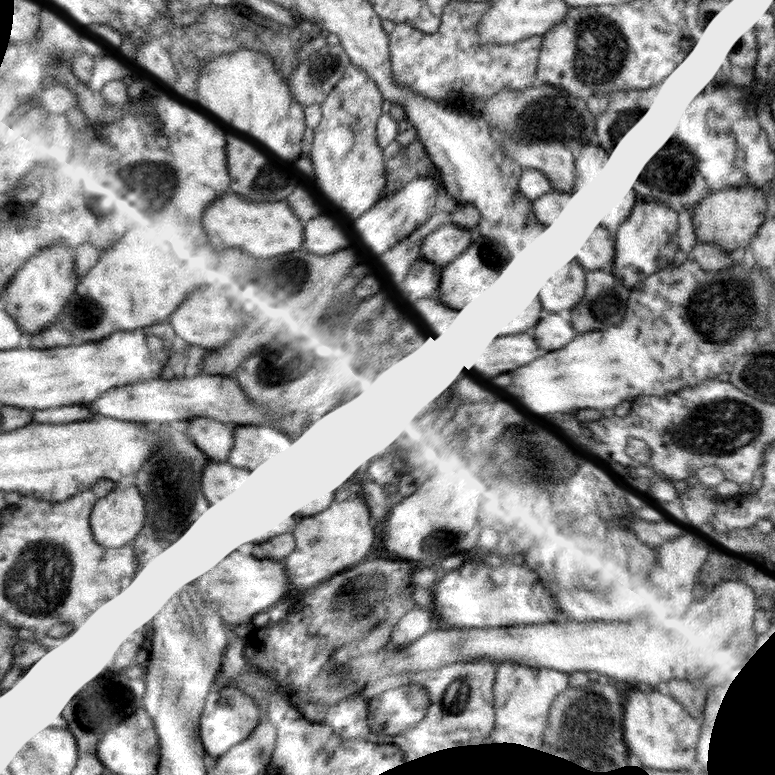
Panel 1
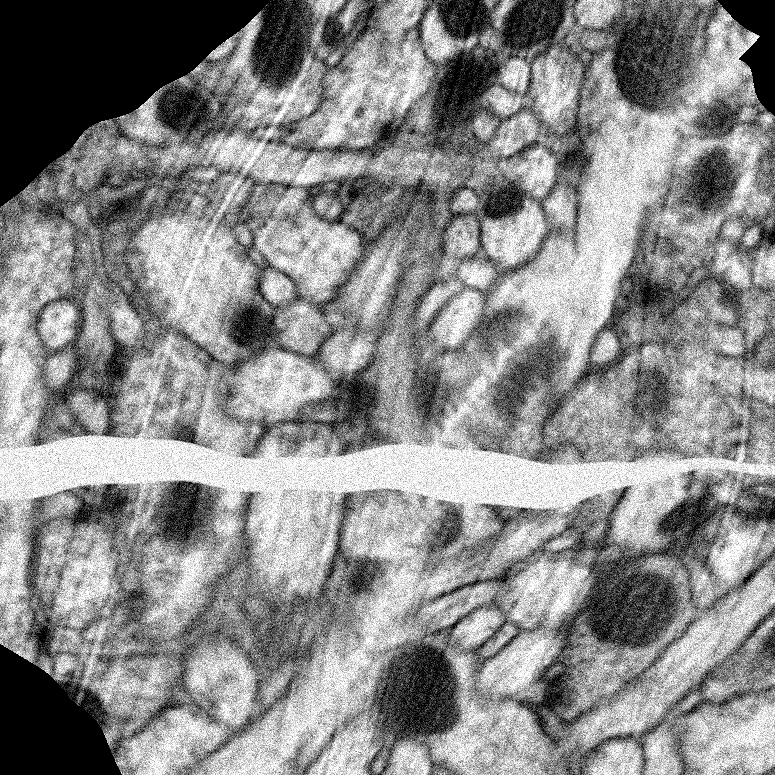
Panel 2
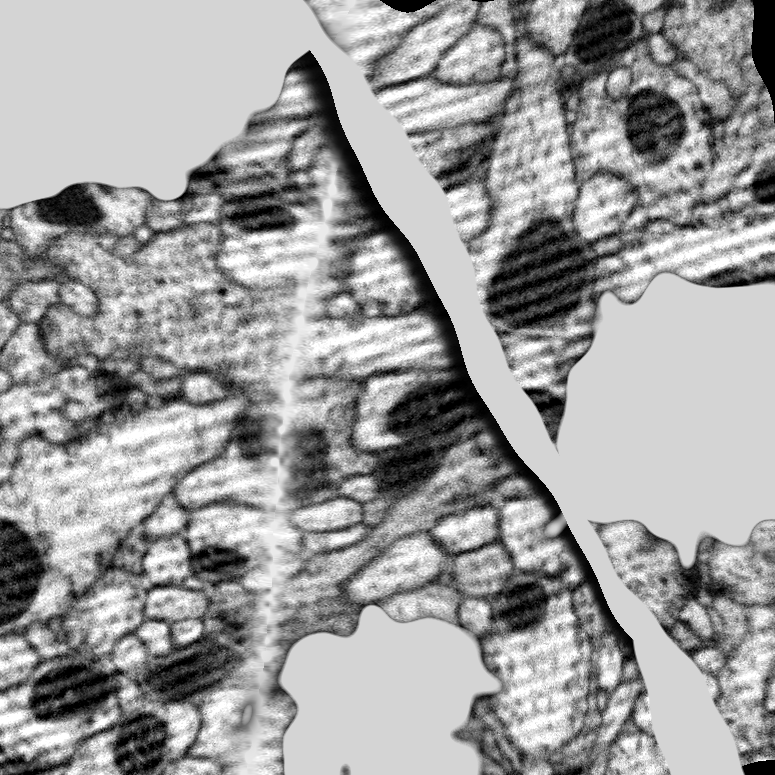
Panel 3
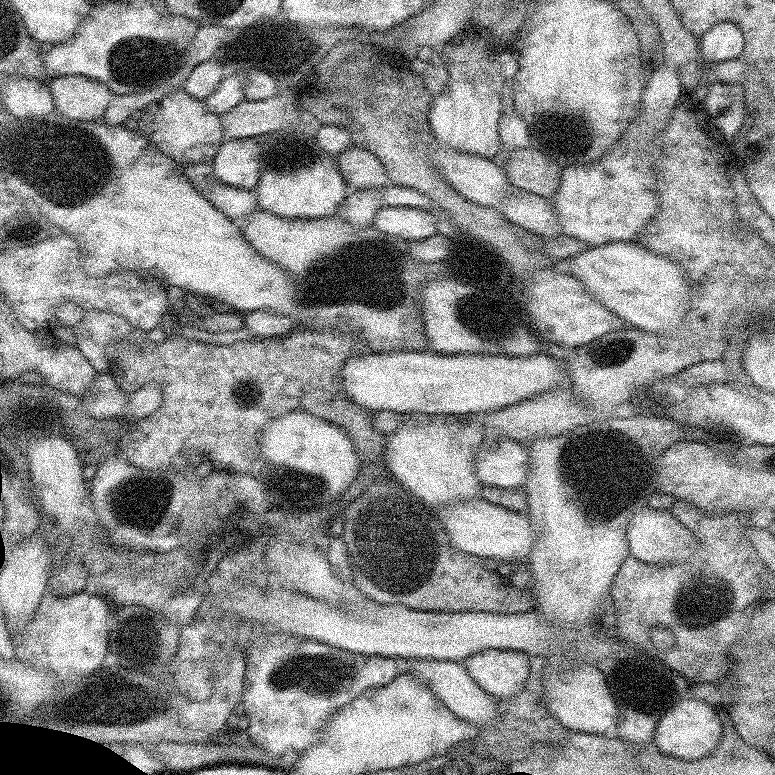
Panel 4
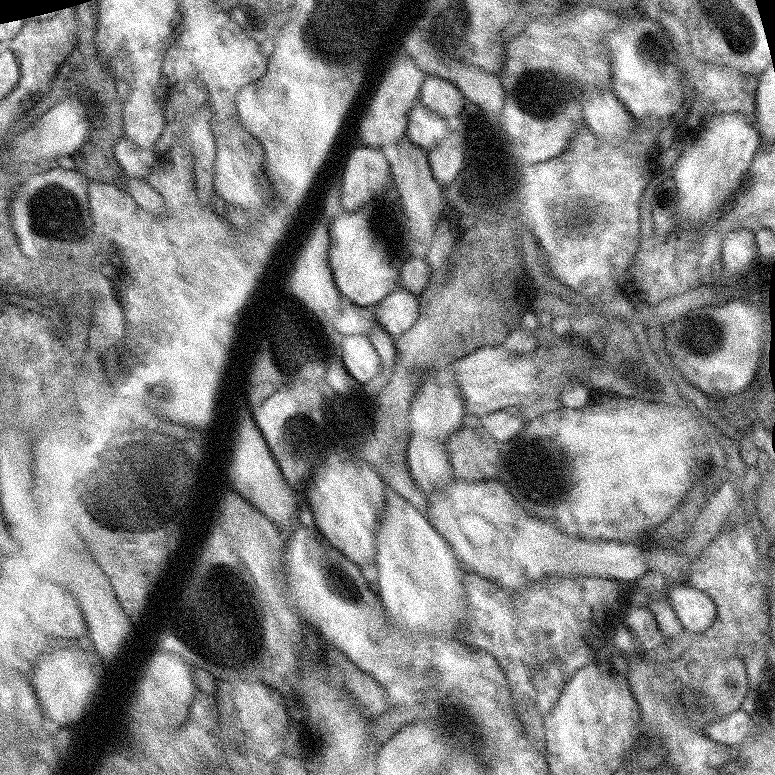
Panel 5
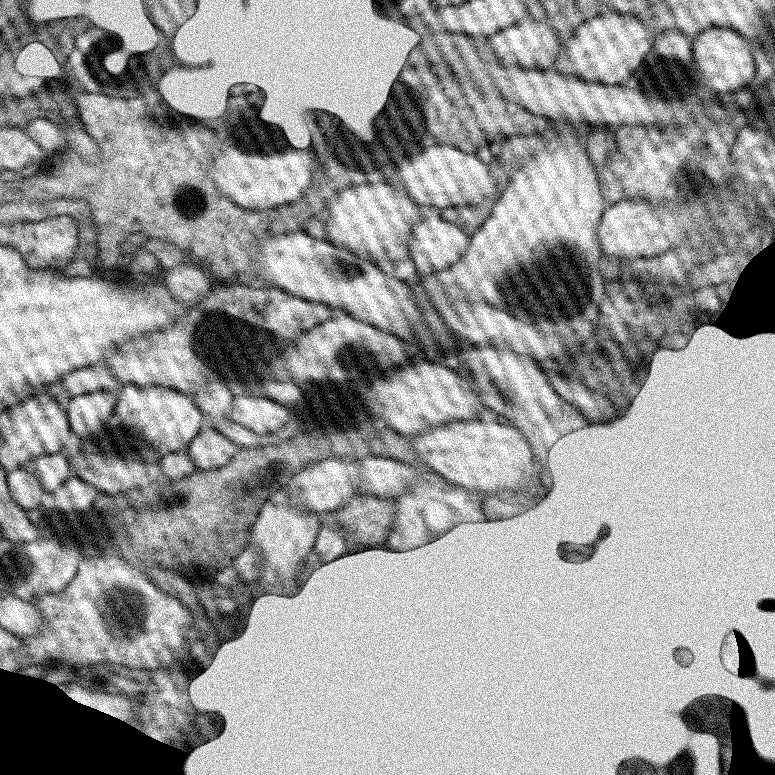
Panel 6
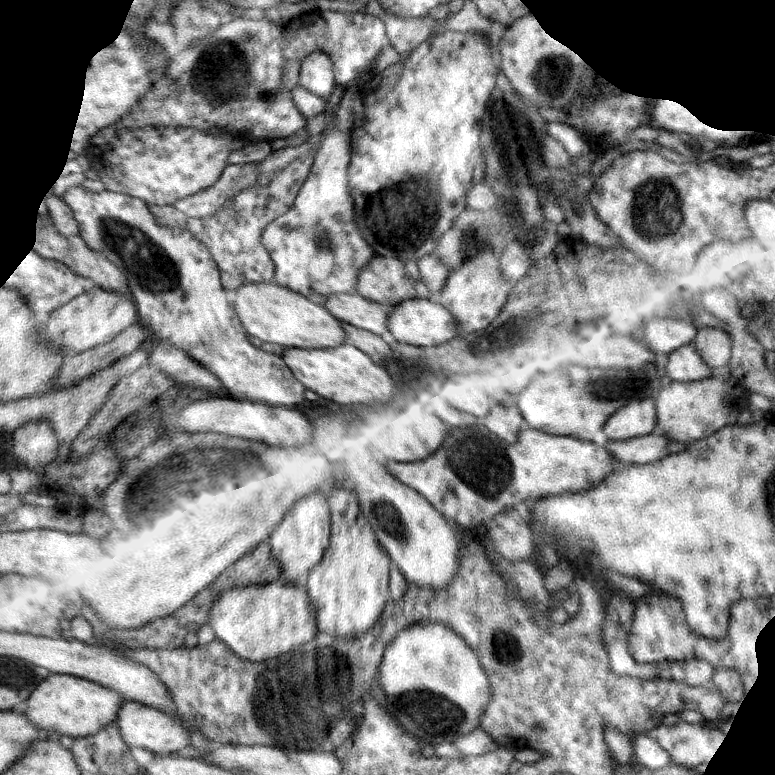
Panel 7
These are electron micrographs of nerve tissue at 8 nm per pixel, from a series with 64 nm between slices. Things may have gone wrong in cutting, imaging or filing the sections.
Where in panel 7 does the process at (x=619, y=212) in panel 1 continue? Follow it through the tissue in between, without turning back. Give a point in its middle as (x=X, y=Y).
(x=712, y=345)

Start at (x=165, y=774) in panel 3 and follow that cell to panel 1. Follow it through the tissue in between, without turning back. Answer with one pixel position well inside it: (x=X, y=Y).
(x=512, y=14)

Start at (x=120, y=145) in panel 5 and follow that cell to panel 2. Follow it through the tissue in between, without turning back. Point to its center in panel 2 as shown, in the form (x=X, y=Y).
(x=754, y=307)

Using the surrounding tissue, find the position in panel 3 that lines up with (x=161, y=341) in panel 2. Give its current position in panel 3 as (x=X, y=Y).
(x=596, y=636)

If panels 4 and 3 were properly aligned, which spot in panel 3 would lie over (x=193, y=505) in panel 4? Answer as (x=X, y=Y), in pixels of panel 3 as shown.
(x=125, y=201)

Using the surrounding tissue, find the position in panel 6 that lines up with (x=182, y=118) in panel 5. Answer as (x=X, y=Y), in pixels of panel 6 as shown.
(x=7, y=189)

